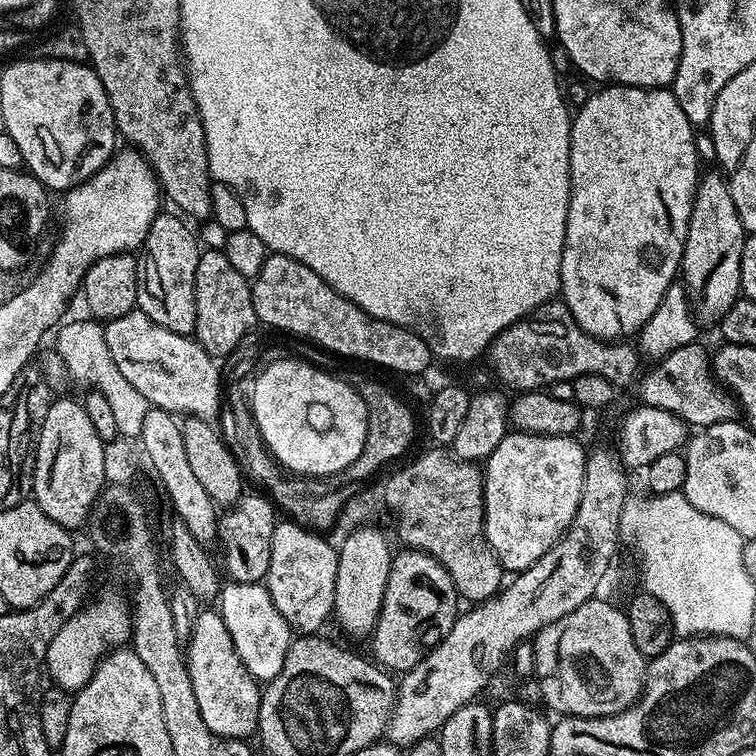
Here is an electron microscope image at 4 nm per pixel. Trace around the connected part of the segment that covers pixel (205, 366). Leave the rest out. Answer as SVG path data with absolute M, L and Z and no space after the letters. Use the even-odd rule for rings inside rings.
M133 310L122 314L122 318L114 318L104 324L106 350L110 350L110 358L114 358L114 366L122 373L122 378L148 400L149 405L161 408L173 414L188 412L195 419L215 421L222 407L222 384L220 388L220 372L216 369L217 361L208 355L208 351L192 336L174 334L162 326L158 326L144 312Z

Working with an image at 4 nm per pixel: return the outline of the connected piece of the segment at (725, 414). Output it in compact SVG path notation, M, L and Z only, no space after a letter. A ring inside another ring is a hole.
M703 343L687 344L678 350L674 350L663 360L655 365L656 368L640 384L640 396L645 405L658 410L670 410L678 418L682 418L685 424L695 426L697 429L708 428L711 424L735 421L738 416L738 406L723 387L718 383L710 365L709 353L704 353Z

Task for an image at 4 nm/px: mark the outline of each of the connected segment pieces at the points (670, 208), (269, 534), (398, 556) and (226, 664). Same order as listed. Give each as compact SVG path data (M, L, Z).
M614 84L593 91L572 116L570 178L572 193L566 218L560 292L570 314L586 330L605 342L632 338L658 310L666 290L677 279L684 258L684 236L690 226L698 183L694 126L682 114L668 88L630 88Z
M241 495L240 499L219 517L218 545L220 544L221 550L224 551L223 571L226 576L228 571L229 581L259 584L268 574L270 542L274 538L278 512L267 495L248 495Z
M413 548L397 551L392 558L380 616L370 637L371 659L393 673L409 672L450 634L458 615L456 603L456 587L450 574L430 554Z
M204 610L196 617L192 636L186 641L186 659L194 698L198 698L198 710L202 710L202 719L210 726L212 735L220 740L251 737L251 732L253 735L257 731L262 688L243 665L219 611Z

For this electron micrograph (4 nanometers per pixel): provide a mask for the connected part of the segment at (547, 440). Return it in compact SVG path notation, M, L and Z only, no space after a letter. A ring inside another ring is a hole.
M509 431L498 442L498 450L488 455L484 474L484 533L492 553L505 573L519 574L534 566L563 538L578 510L582 498L582 482L586 451L576 436L535 436L529 432Z

